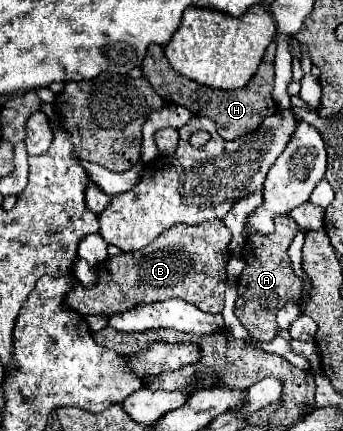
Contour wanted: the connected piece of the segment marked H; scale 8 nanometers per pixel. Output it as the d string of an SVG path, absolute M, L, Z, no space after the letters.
M273 40L269 44L269 50L265 52L257 72L253 74L253 78L249 80L249 84L245 88L239 90L215 90L209 86L201 86L181 74L177 74L171 64L167 62L167 58L163 56L163 48L161 46L149 46L145 60L141 64L143 70L143 78L149 80L149 84L153 84L153 90L167 102L167 104L175 104L175 106L185 106L187 110L191 110L193 114L199 116L207 116L213 118L217 124L217 132L223 140L235 140L241 136L247 136L251 132L255 132L261 126L261 120L265 120L265 116L271 116L273 112L277 112L277 104L271 96L273 90L273 58L275 58L275 46L277 42Z

